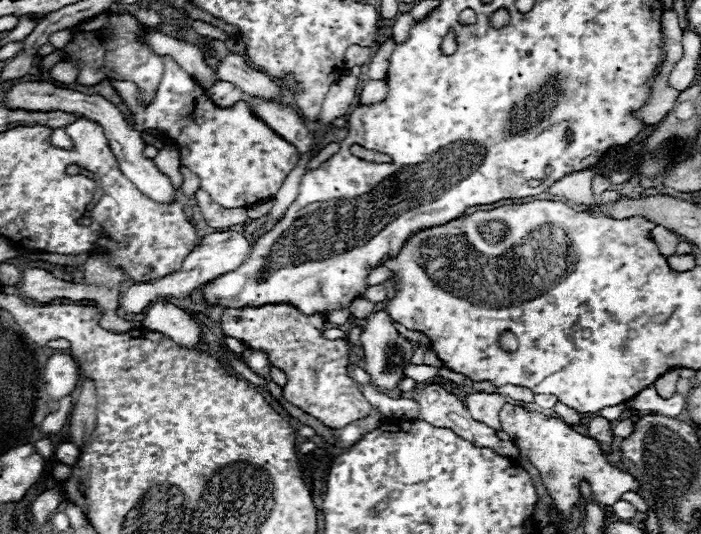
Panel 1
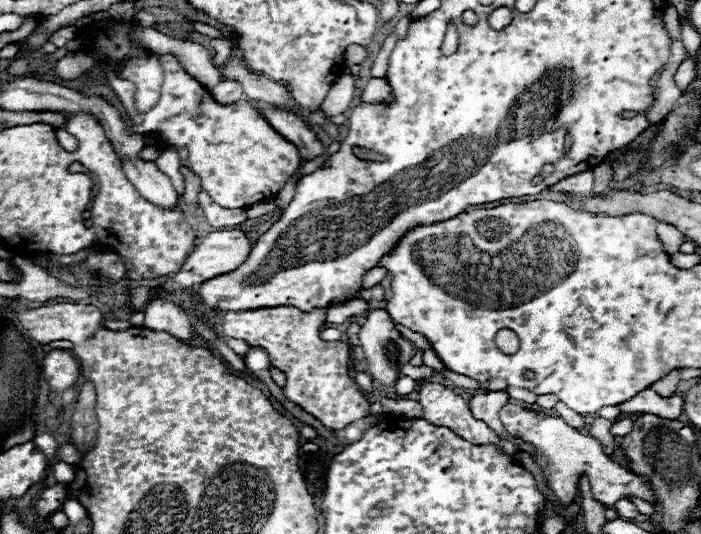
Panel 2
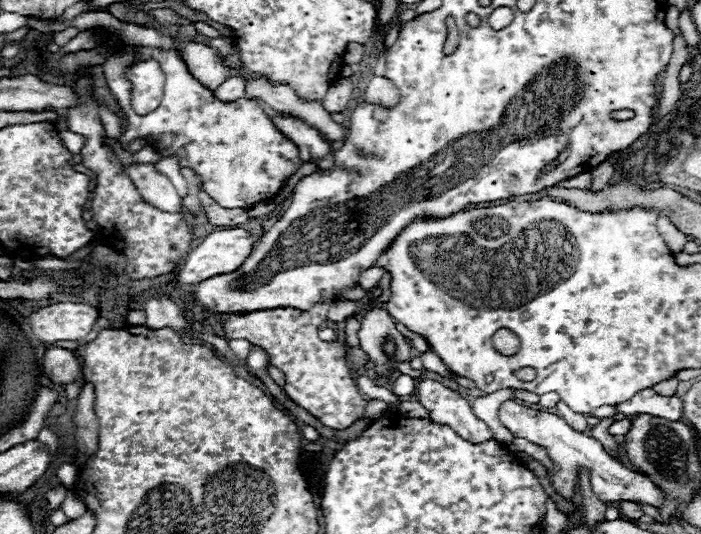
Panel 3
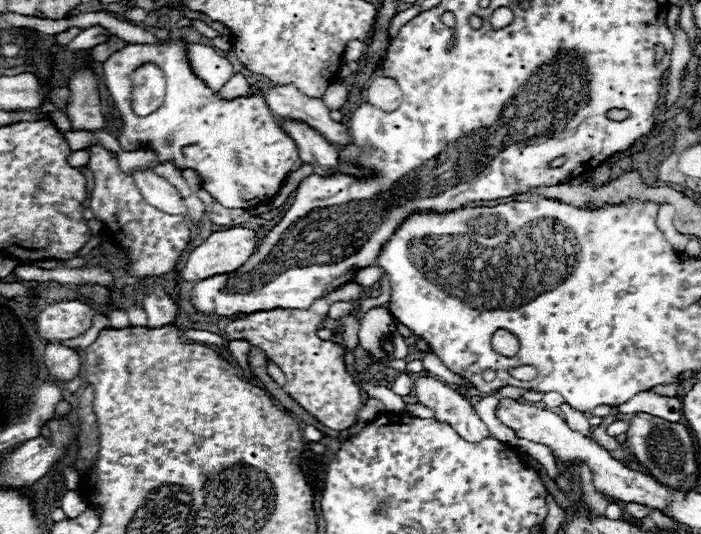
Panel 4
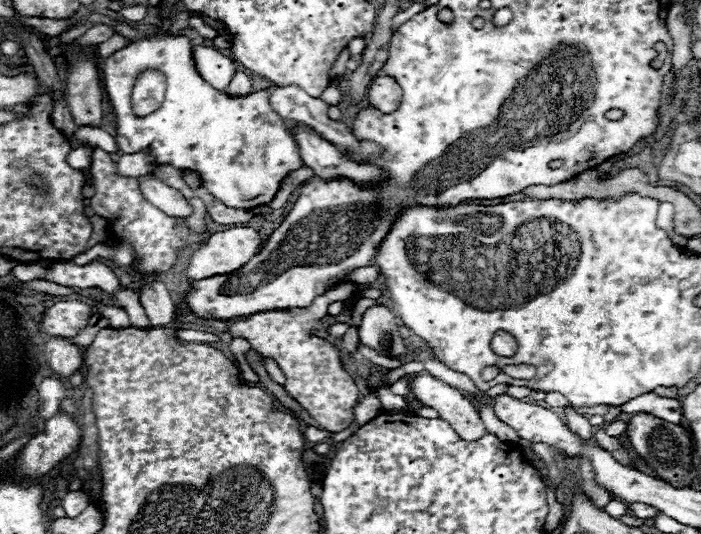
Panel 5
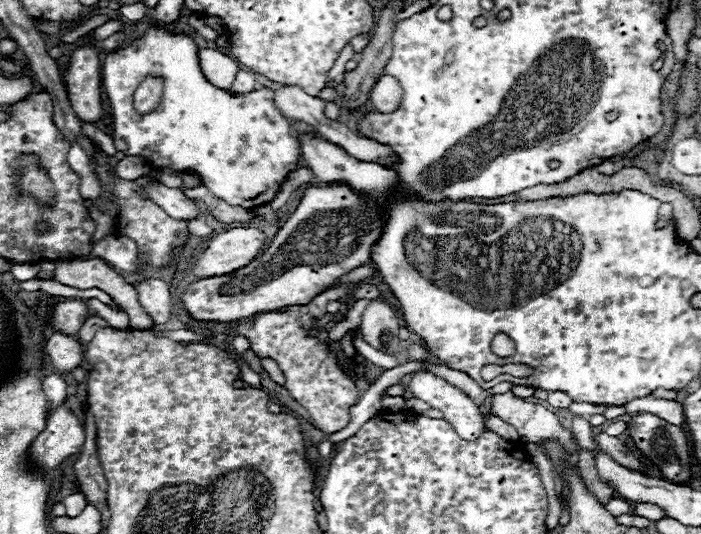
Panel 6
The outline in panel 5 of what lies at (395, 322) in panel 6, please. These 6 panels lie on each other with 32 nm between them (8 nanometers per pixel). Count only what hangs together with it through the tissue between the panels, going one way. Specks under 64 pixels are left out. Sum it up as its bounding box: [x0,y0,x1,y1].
[360,304,406,356]

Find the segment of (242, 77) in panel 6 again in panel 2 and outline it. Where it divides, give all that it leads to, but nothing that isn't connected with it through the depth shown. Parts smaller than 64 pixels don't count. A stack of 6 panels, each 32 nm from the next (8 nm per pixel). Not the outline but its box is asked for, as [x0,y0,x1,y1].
[210,80,244,104]

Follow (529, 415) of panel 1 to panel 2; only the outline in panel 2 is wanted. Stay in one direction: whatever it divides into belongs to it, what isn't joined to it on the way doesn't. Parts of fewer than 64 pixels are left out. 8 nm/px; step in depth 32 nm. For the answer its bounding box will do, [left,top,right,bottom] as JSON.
[500,402,656,506]

